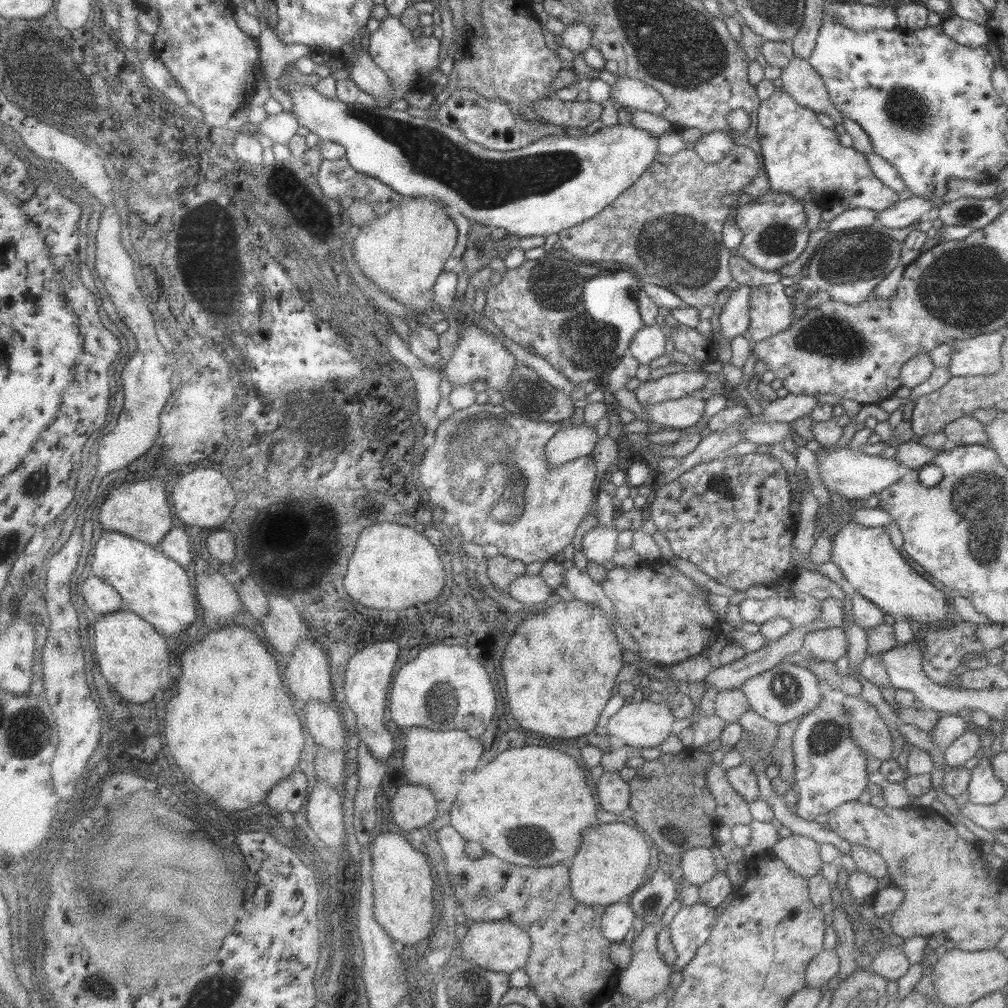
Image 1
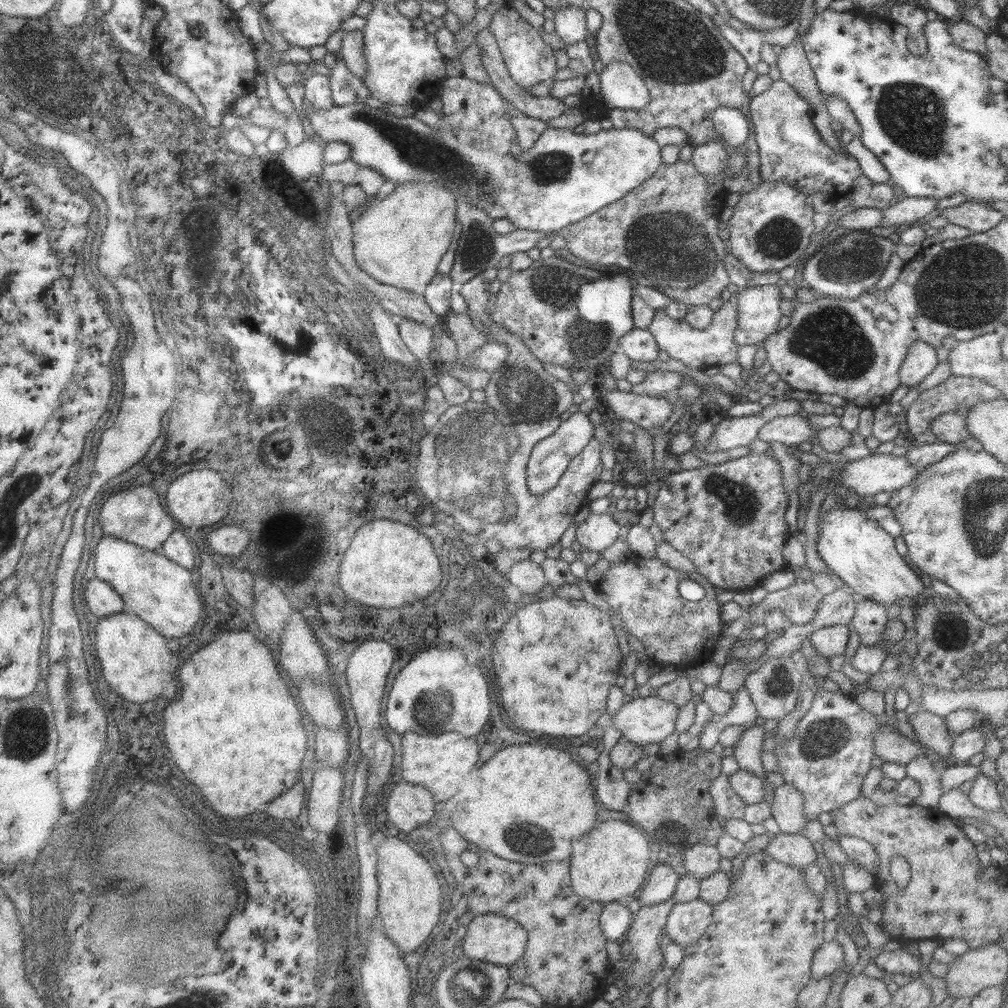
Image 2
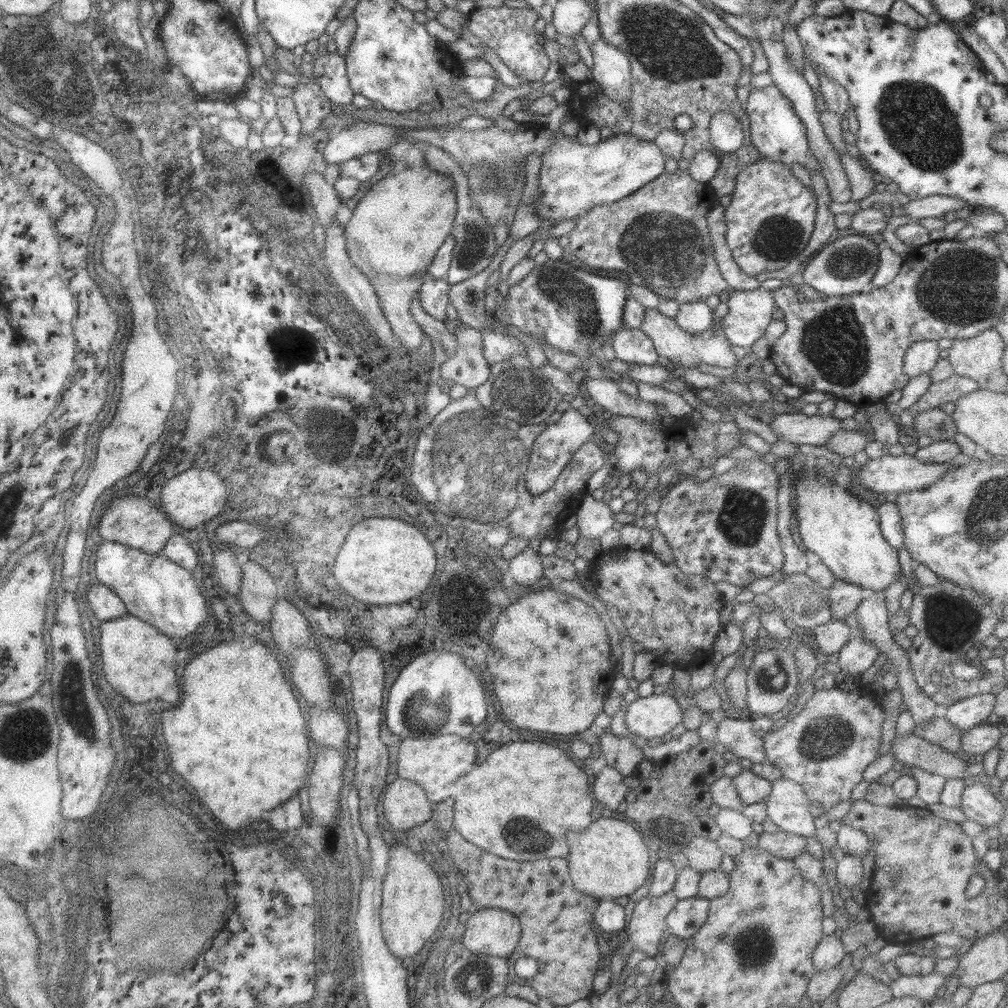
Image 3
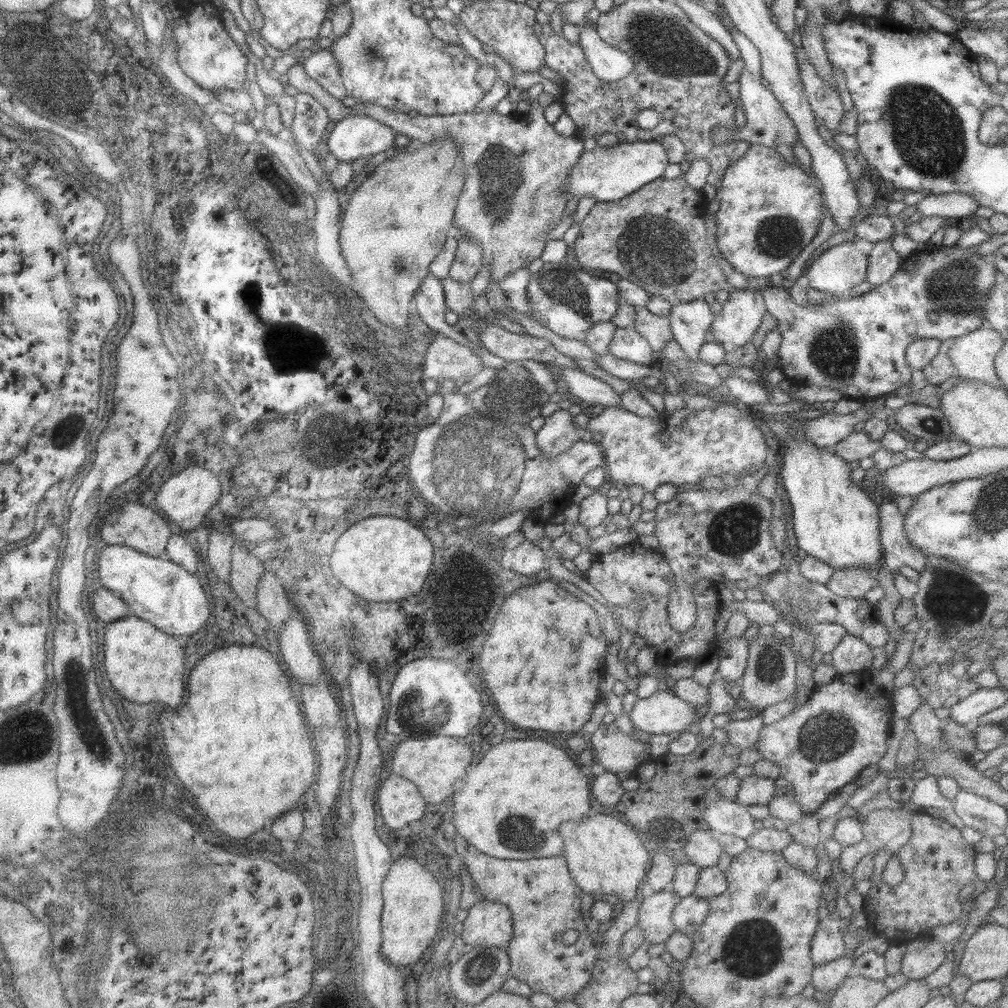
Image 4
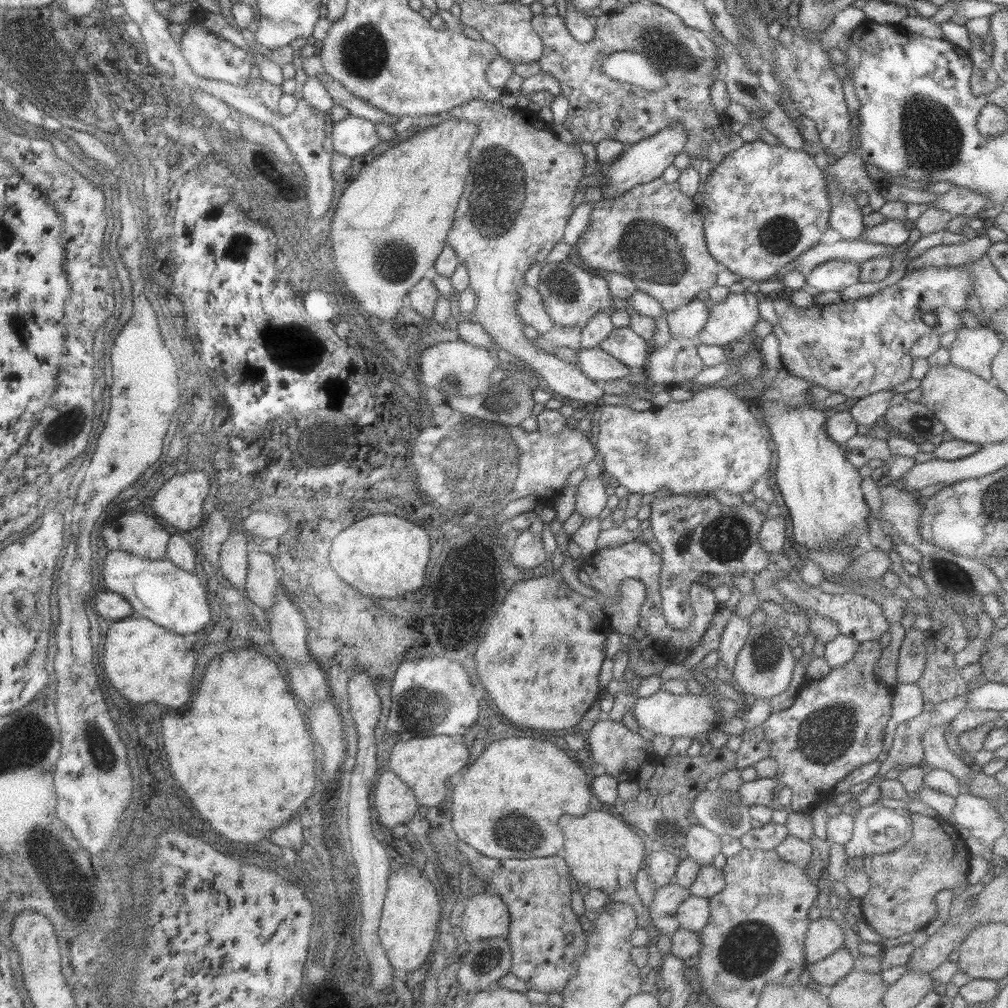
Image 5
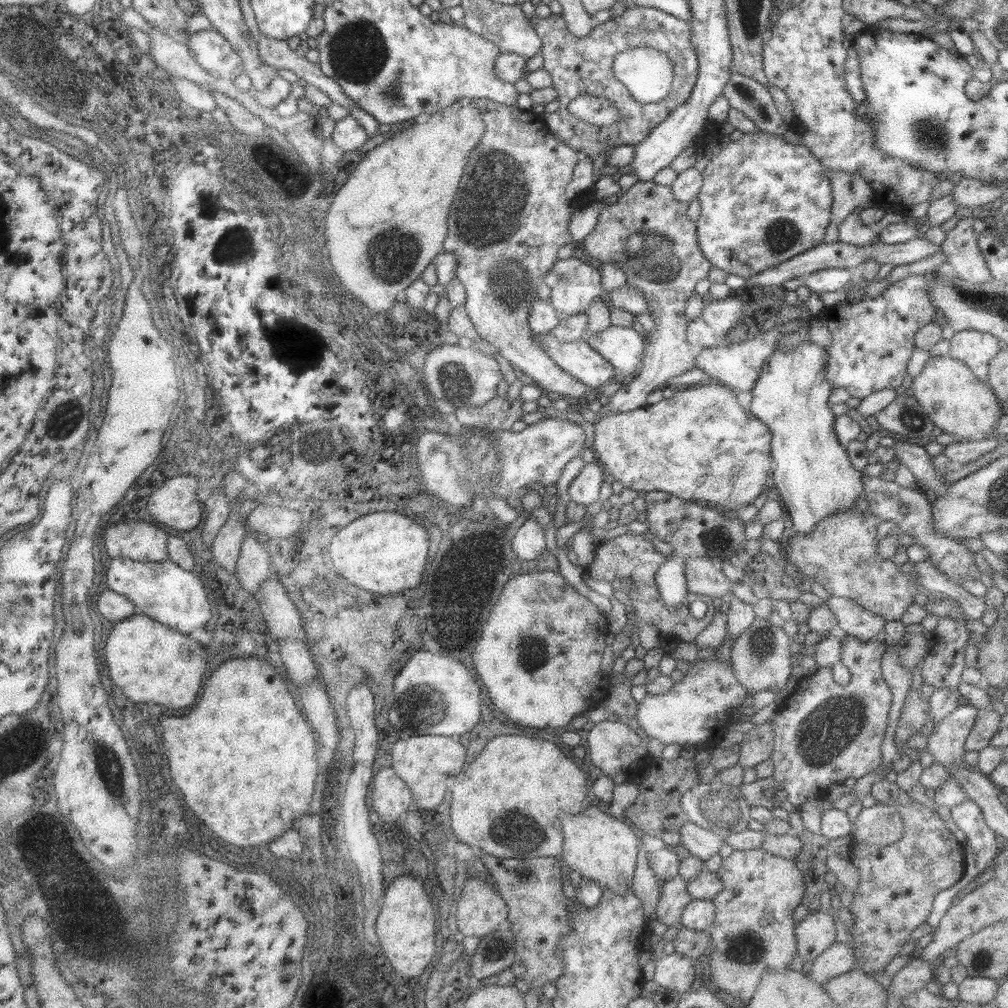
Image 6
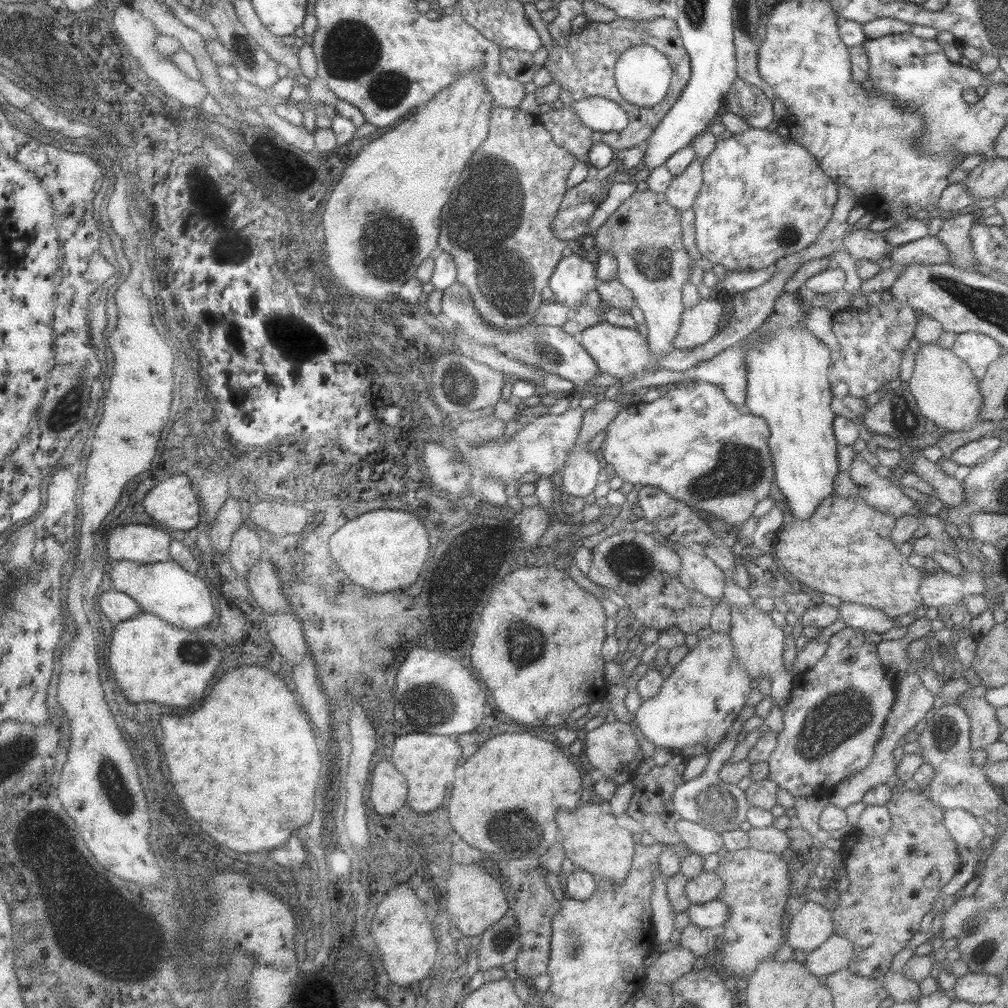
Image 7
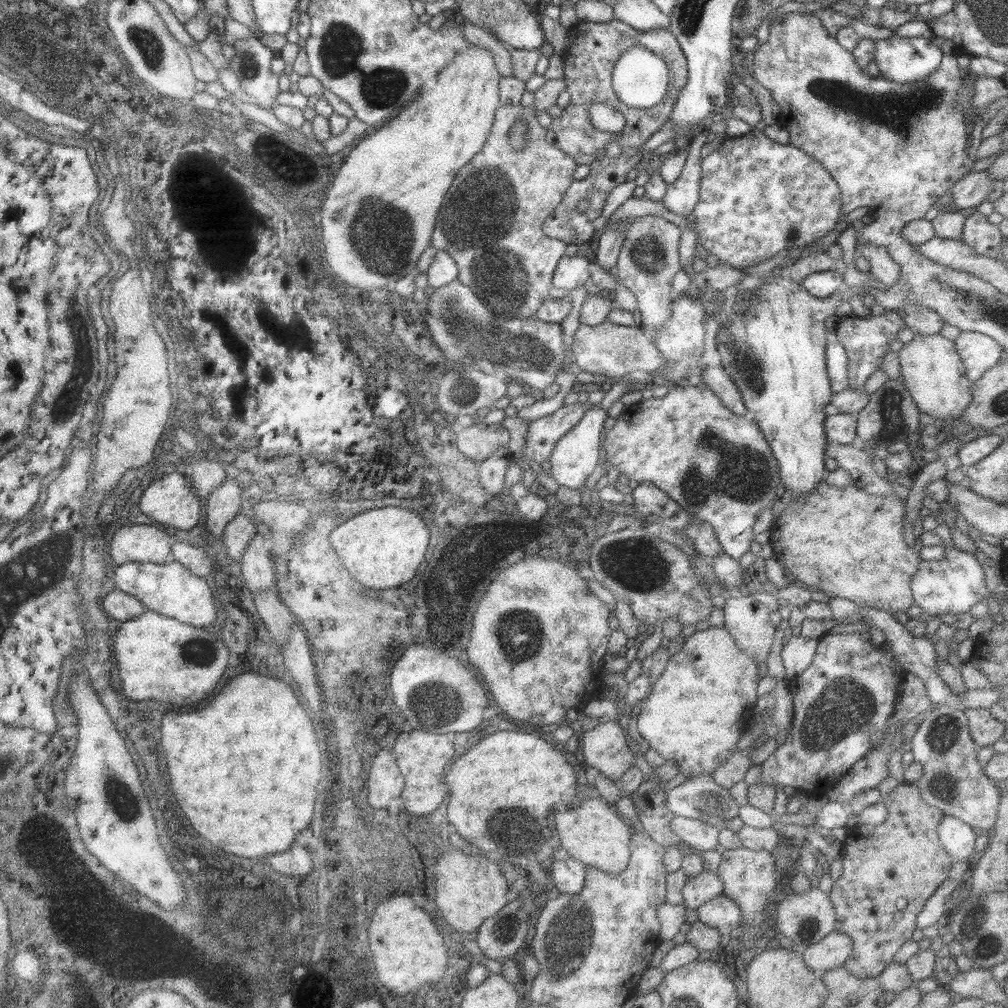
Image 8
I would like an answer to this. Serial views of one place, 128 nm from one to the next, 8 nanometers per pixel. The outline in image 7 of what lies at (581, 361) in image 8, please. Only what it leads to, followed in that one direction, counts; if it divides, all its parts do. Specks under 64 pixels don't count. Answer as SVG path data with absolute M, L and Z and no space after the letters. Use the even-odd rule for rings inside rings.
M839 184L837 201L833 206L831 219L820 231L817 239L808 248L777 260L774 264L776 267L775 273L772 275L772 278L762 284L762 286L741 293L735 293L730 308L731 317L728 320L728 325L726 325L724 329L719 330L714 335L714 338L712 337L708 342L700 346L686 350L674 348L670 354L667 354L664 358L661 358L661 360L655 360L655 358L651 356L642 329L622 328L608 324L605 321L583 330L578 340L588 351L588 354L596 361L596 366L598 366L600 374L608 374L619 380L630 375L638 376L647 371L650 366L656 366L657 369L684 373L686 370L696 366L696 364L700 364L700 361L708 360L716 356L719 352L736 346L741 340L745 339L745 336L758 330L764 324L764 321L773 313L777 299L785 292L784 287L786 281L800 266L815 258L828 257L834 254L838 247L842 246L843 238L849 230L849 224L846 220L848 220L848 214L850 214L850 210L852 210L855 205L855 194L850 192L850 188L844 188L842 184Z

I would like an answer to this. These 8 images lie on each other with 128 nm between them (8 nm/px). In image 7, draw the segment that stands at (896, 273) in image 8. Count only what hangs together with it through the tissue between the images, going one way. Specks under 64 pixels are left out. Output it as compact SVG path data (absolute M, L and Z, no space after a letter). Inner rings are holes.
M868 228L847 231L842 247L856 260L877 262L881 268L884 268L889 252L894 249L888 244L882 232L873 232Z

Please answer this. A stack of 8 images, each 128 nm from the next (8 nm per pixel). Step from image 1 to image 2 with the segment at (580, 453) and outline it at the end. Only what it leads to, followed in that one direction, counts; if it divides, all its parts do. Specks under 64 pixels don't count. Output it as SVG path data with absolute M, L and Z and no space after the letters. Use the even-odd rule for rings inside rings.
M577 411L562 422L556 432L535 444L527 462L526 484L528 490L532 494L540 496L540 493L554 487L558 479L564 474L570 461L575 456L578 456L581 450L594 437L594 428L595 426L590 422L588 416Z

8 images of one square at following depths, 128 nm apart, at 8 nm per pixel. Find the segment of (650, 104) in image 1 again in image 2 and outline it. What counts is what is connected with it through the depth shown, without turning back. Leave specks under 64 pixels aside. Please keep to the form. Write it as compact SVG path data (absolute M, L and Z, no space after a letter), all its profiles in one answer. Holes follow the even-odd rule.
M609 62L599 75L602 104L620 110L642 110L651 100L643 78L627 62Z

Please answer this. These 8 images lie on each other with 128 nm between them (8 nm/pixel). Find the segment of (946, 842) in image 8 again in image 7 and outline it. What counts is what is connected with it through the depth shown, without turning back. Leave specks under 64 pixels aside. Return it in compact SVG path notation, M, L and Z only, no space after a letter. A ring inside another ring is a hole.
M962 809L944 810L943 823L957 848L967 848L971 855L978 853L980 842L985 839L983 820Z

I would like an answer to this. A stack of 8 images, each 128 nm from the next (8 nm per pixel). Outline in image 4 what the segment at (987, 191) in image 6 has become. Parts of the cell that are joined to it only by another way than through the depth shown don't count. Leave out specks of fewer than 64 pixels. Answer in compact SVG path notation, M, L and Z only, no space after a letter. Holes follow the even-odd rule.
M929 194L916 204L917 212L923 217L939 216L949 222L970 216L978 208L975 200L966 194Z

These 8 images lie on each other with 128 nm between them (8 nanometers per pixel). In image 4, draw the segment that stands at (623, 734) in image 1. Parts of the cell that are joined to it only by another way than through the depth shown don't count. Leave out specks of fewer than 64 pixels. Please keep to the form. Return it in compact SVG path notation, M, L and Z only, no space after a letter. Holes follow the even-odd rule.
M669 690L638 699L628 716L635 728L649 735L684 732L692 722L702 718L696 708Z

